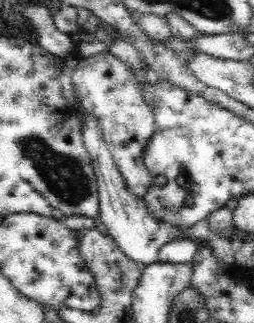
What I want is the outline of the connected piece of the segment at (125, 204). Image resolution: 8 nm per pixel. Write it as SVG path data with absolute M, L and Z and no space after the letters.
M73 86L73 99L75 104L72 109L82 117L80 120L80 136L85 150L89 153L89 160L98 185L98 213L105 224L108 234L115 240L121 251L135 263L149 265L157 262L161 246L168 241L179 239L175 229L176 224L169 225L164 220L159 220L151 215L144 206L143 200L138 199L121 181L120 173L113 162L108 144L105 142L101 124L93 114L81 106L81 98L78 97L78 87Z

